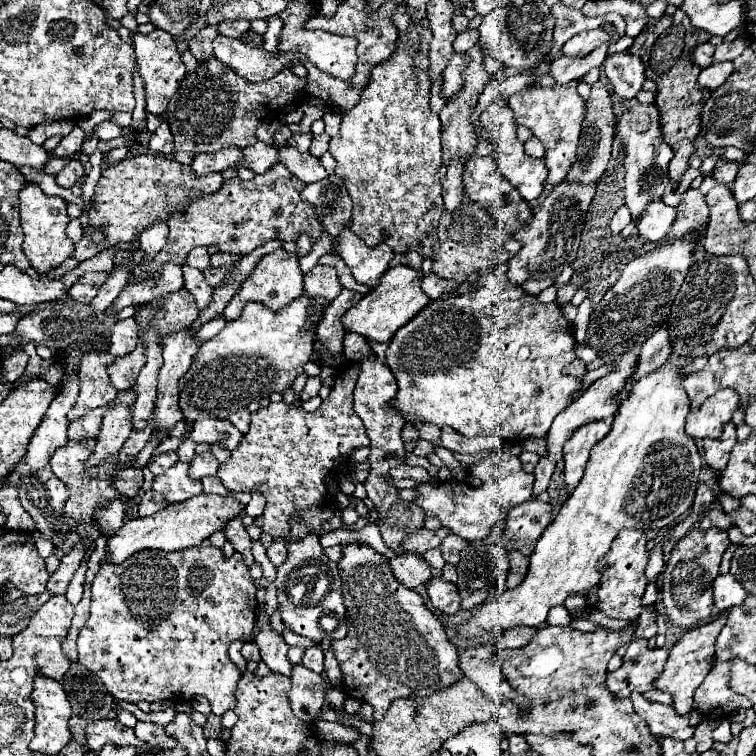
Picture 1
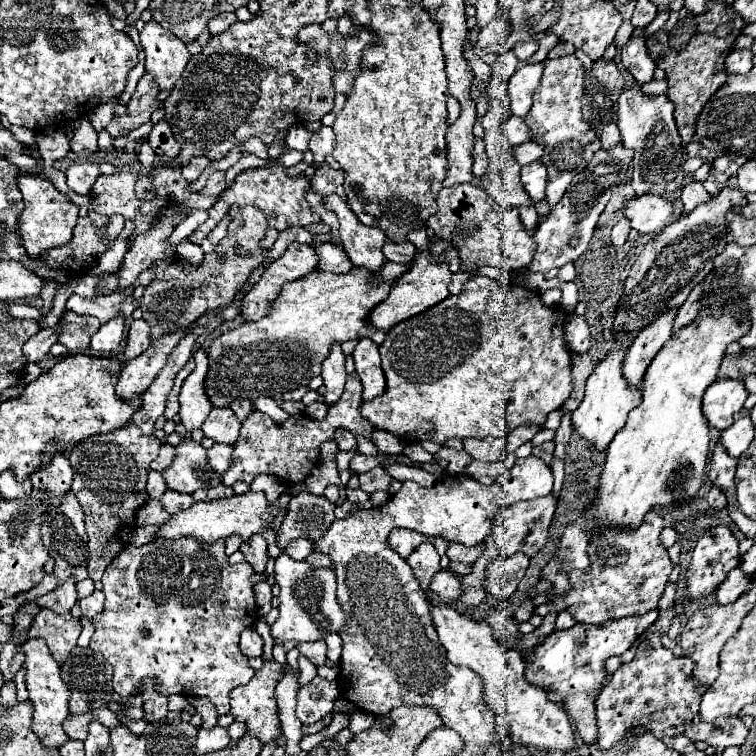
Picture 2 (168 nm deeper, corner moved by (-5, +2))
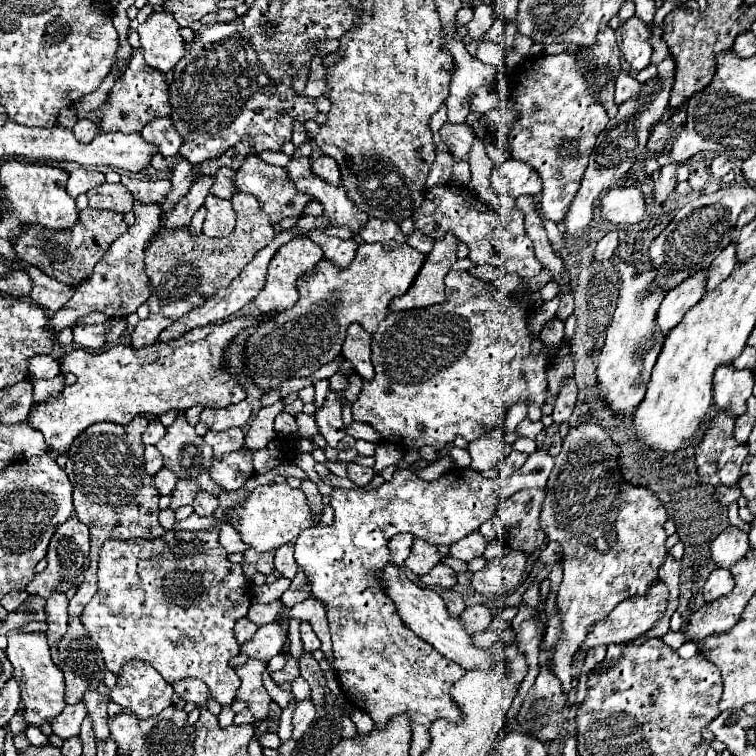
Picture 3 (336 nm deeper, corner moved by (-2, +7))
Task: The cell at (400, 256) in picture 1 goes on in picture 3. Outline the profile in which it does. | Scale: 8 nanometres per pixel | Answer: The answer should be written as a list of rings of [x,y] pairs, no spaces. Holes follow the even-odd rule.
[[[370,217],[364,229],[360,231],[360,237],[366,243],[382,243],[384,247],[406,243],[406,235],[400,231],[400,227],[392,221],[378,221],[376,217]]]

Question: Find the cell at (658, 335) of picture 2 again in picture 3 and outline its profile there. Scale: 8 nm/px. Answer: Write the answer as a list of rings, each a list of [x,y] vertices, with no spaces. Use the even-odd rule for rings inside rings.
[[[706,271],[694,273],[686,281],[682,281],[678,287],[670,289],[656,317],[658,329],[662,333],[672,331],[682,321],[684,313],[704,297],[704,293],[706,293]]]

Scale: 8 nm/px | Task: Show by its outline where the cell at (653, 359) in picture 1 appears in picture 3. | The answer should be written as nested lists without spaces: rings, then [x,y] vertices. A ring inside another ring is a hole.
[[[728,245],[714,261],[712,265],[708,267],[708,289],[714,289],[720,281],[724,281],[732,271],[734,267],[738,265],[738,259],[736,259],[736,245]]]

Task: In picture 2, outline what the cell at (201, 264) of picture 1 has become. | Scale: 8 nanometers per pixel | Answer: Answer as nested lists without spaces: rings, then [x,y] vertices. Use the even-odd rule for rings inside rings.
[[[225,216],[205,238],[203,238],[203,242],[201,242],[201,248],[203,248],[203,252],[205,254],[211,254],[215,248],[217,248],[217,244],[219,244],[219,240],[227,234],[227,226],[229,226],[229,216]]]

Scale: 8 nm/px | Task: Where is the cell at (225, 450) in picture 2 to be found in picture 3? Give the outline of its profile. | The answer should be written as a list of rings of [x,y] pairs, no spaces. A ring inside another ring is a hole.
[[[240,427],[222,431],[222,433],[218,433],[218,431],[208,431],[208,433],[204,435],[204,441],[206,441],[208,445],[212,445],[212,449],[214,449],[214,459],[222,459],[222,455],[242,449],[242,445],[244,445],[244,431],[242,431]]]

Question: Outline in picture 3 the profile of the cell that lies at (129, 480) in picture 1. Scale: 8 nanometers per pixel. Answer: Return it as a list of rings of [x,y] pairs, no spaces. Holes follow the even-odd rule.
[[[162,467],[154,475],[154,485],[158,487],[160,495],[170,495],[172,489],[174,489],[174,485],[176,485],[176,481],[178,481],[178,477],[174,477],[174,473],[170,473],[170,469],[166,469],[166,467]]]

